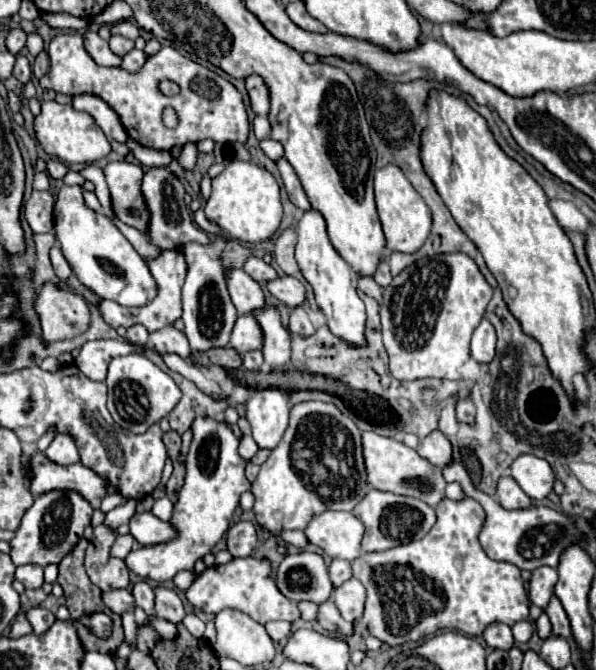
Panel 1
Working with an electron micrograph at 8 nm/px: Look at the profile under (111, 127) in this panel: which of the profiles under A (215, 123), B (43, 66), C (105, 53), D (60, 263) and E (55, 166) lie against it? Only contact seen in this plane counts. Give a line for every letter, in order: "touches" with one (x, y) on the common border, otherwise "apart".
A: touches (107, 105)
B: apart
C: apart
D: apart
E: apart

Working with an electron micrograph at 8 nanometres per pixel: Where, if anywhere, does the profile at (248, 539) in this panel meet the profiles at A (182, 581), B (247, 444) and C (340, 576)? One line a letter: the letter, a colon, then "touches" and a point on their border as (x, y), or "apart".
A: apart
B: apart
C: apart

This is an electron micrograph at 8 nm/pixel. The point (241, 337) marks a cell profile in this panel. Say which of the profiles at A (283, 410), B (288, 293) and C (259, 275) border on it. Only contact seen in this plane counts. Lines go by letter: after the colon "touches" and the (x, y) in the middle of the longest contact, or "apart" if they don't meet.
A: apart
B: apart
C: apart

